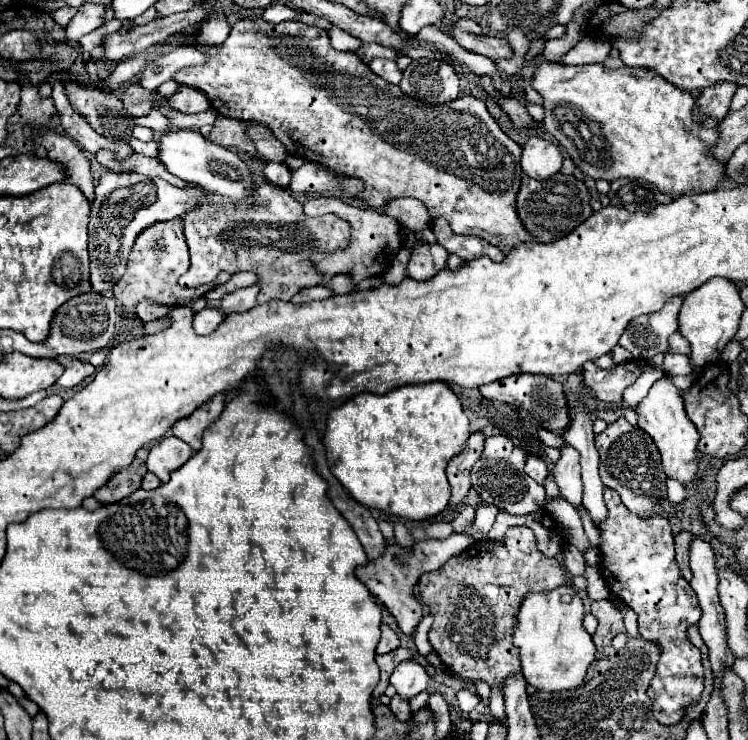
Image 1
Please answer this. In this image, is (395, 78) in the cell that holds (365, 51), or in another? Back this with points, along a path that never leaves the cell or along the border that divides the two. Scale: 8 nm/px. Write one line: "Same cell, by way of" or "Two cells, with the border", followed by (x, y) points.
Two cells, with the border (368, 64), (373, 59), (376, 58), (387, 58), (390, 60), (396, 60)

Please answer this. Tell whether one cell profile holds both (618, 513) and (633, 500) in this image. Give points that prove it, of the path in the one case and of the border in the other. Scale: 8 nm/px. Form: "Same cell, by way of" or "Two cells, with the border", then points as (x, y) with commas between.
Two cells, with the border (604, 488), (614, 489), (618, 493), (621, 503), (631, 513), (637, 514), (642, 518), (649, 518), (652, 517), (652, 514), (659, 514), (670, 519)

